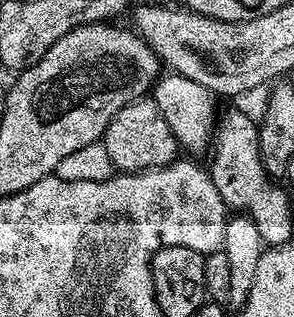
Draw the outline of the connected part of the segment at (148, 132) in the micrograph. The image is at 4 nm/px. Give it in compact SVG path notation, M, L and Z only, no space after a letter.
M152 97L138 98L136 102L127 104L111 116L105 129L103 139L107 148L107 156L111 156L114 171L122 174L134 174L136 170L154 170L178 161L179 147L177 137L167 128L167 120L163 120L163 112L153 102Z

